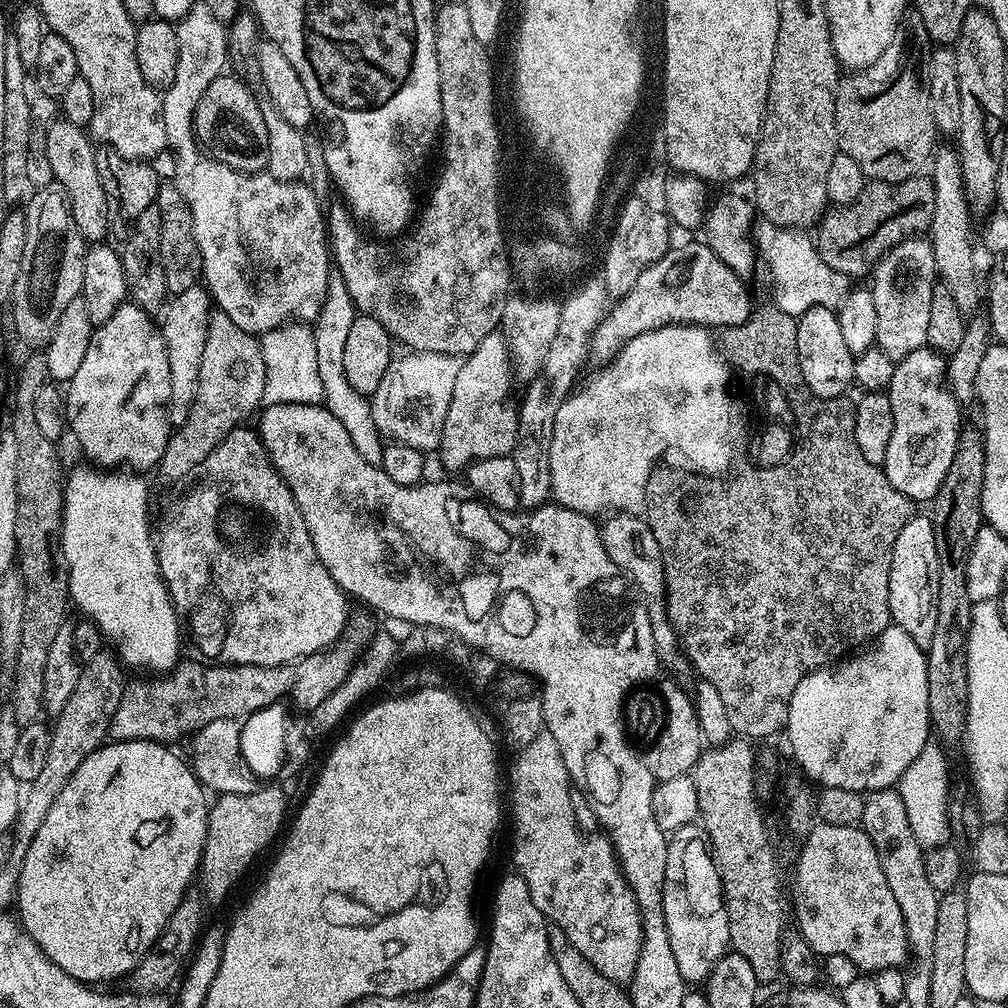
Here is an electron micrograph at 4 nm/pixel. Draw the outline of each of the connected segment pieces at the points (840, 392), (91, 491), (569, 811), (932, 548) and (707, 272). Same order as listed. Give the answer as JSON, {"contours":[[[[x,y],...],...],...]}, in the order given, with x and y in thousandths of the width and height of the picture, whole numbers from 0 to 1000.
{"contours":[[[[805,306],[804,308],[800,308],[797,310],[793,315],[789,318],[790,323],[790,354],[792,355],[792,359],[794,360],[794,375],[797,381],[797,384],[802,384],[801,388],[808,393],[815,393],[818,395],[833,395],[838,392],[837,389],[841,385],[841,380],[844,382],[846,380],[847,374],[845,372],[845,363],[847,360],[847,354],[845,349],[839,343],[838,337],[835,336],[835,326],[831,324],[831,315],[829,314],[828,309],[823,306]]],[[[83,462],[87,464],[75,464],[66,469],[63,477],[63,511],[60,513],[60,531],[58,533],[58,548],[62,553],[63,563],[67,572],[67,589],[72,600],[75,599],[84,607],[82,609],[88,616],[91,616],[99,624],[104,632],[107,631],[115,638],[114,646],[118,654],[124,660],[131,663],[148,663],[153,669],[166,669],[175,662],[179,651],[179,623],[181,627],[181,615],[175,603],[171,600],[171,594],[159,571],[159,559],[155,556],[155,540],[153,539],[153,528],[147,525],[147,480],[144,473],[139,470],[132,470],[127,466],[100,466],[95,462]]],[[[538,724],[530,736],[522,736],[522,740],[515,743],[511,750],[508,767],[504,770],[504,778],[508,781],[508,853],[512,856],[511,864],[522,875],[526,891],[530,891],[530,899],[534,899],[540,912],[556,919],[561,932],[597,967],[616,978],[622,977],[629,966],[639,934],[639,917],[635,914],[631,888],[613,860],[607,836],[602,828],[580,827],[571,817],[569,800],[565,796],[569,782],[550,728]]],[[[905,511],[895,522],[891,538],[887,538],[883,558],[883,609],[885,618],[895,621],[907,637],[915,644],[921,644],[927,637],[927,620],[931,617],[931,542],[924,511]]],[[[672,241],[664,245],[653,260],[633,272],[627,287],[604,305],[585,335],[583,351],[588,358],[607,357],[623,337],[647,325],[659,325],[663,321],[693,321],[714,327],[740,319],[740,315],[746,313],[748,301],[738,283],[741,282],[739,275],[728,272],[728,268],[708,252],[702,241],[693,241]]]]}

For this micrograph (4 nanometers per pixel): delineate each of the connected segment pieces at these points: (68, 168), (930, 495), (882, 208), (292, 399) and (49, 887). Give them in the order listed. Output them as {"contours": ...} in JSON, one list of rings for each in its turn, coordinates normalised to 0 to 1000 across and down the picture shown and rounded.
{"contours":[[[[57,117],[55,121],[52,122],[48,127],[48,136],[46,137],[46,157],[50,157],[50,167],[52,169],[52,177],[53,180],[59,186],[63,187],[64,190],[67,191],[67,201],[71,203],[71,215],[73,216],[73,220],[77,224],[77,228],[81,232],[81,236],[85,240],[99,240],[104,237],[103,233],[107,230],[107,194],[109,198],[109,190],[105,188],[105,180],[99,175],[99,170],[97,169],[97,161],[95,160],[95,147],[93,146],[92,140],[89,138],[88,132],[84,130],[82,127],[78,127],[77,125],[73,125],[68,119],[63,117]]],[[[922,343],[899,351],[899,355],[889,358],[889,366],[879,388],[887,407],[887,431],[883,431],[883,442],[879,442],[879,454],[875,461],[879,474],[883,474],[883,480],[889,486],[895,486],[895,490],[902,492],[906,498],[924,497],[935,482],[935,474],[938,474],[938,466],[942,466],[942,458],[946,458],[946,446],[954,424],[954,405],[941,386],[938,354]]],[[[910,173],[891,181],[861,179],[855,192],[851,192],[847,200],[826,205],[813,215],[813,221],[808,230],[810,250],[815,256],[815,260],[819,260],[819,264],[838,272],[844,271],[846,264],[837,257],[840,246],[863,235],[875,220],[897,208],[902,208],[909,199],[927,199],[927,185],[920,174]]],[[[287,319],[261,330],[257,334],[260,359],[264,359],[264,383],[261,400],[268,401],[316,401],[321,396],[319,375],[315,375],[315,347],[312,343],[312,329],[298,319]]],[[[111,734],[104,736],[73,764],[73,772],[65,776],[65,784],[58,788],[54,800],[50,800],[50,808],[46,808],[46,815],[38,819],[26,847],[19,854],[18,872],[16,874],[15,900],[20,900],[18,912],[24,919],[28,930],[45,944],[69,970],[78,972],[80,976],[101,978],[106,972],[119,972],[126,969],[139,956],[150,940],[155,938],[155,932],[163,925],[169,915],[173,903],[181,896],[188,884],[187,876],[191,876],[199,859],[199,849],[202,845],[202,834],[205,831],[207,795],[202,795],[204,783],[194,772],[189,757],[183,754],[175,746],[170,746],[168,739],[153,734]]]]}

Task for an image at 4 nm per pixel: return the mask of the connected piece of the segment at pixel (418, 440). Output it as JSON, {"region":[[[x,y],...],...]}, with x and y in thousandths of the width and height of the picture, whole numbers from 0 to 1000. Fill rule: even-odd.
{"region":[[[406,348],[405,353],[394,352],[387,359],[379,380],[367,394],[371,419],[377,432],[399,442],[410,443],[422,450],[436,445],[438,427],[442,423],[442,407],[450,395],[450,379],[459,356],[446,351]]]}

